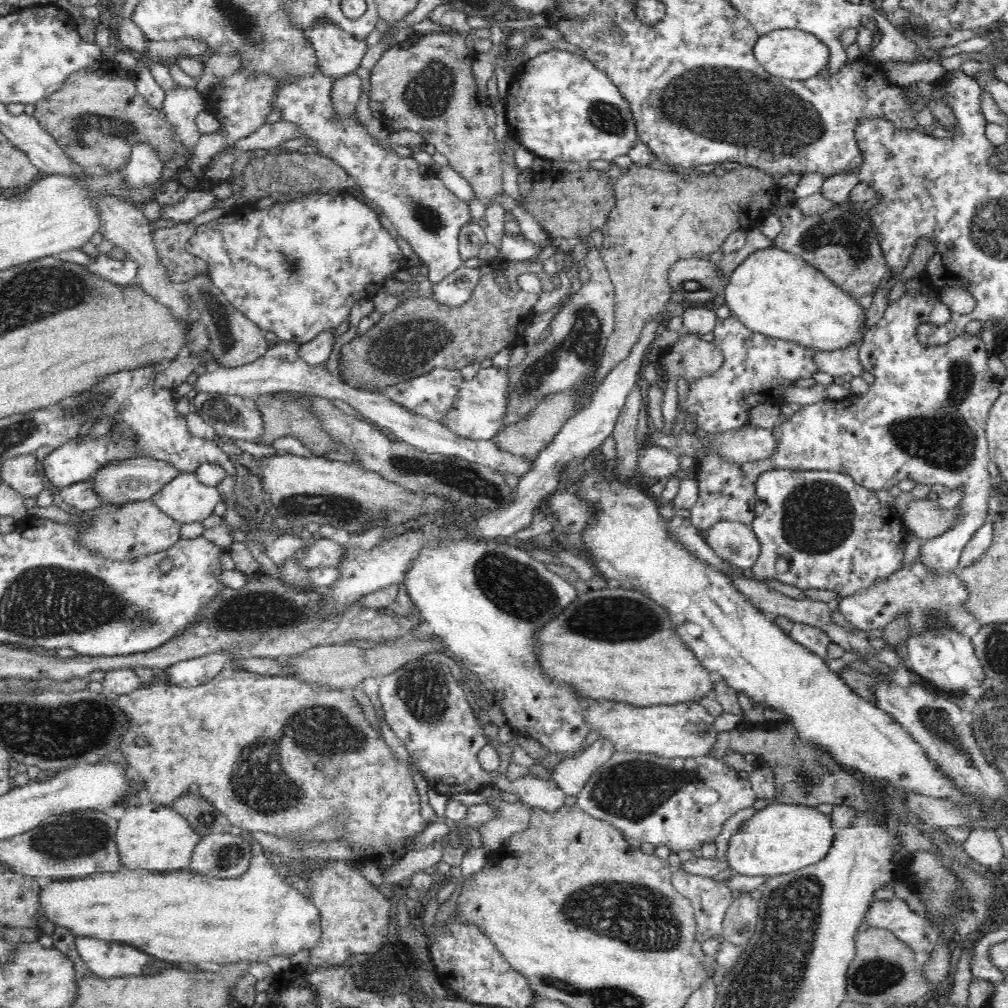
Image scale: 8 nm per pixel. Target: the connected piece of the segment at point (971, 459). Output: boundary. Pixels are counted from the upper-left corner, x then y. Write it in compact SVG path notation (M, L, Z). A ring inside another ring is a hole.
M922 282L918 290L904 292L896 302L886 308L883 317L864 334L859 348L862 366L874 375L874 384L862 396L851 393L839 400L822 400L818 404L802 405L786 422L772 429L778 435L780 446L772 458L747 462L742 466L750 477L761 476L775 469L800 468L805 471L843 472L870 491L897 486L900 480L915 480L918 484L942 484L946 489L962 487L964 501L958 506L963 512L961 524L936 539L924 540L920 548L923 562L931 570L948 574L958 570L958 562L964 546L986 523L988 499L995 481L988 472L986 421L994 402L998 400L1000 380L988 367L988 350L980 332L970 336L961 334L950 342L934 346L922 346L916 337L916 328L922 323L944 325L950 320L949 306L932 300L936 294L934 285Z

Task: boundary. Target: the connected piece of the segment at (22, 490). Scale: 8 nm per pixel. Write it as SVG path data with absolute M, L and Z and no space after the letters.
M34 453L16 456L2 464L2 480L22 497L38 498L44 492L44 476L38 474L38 457Z

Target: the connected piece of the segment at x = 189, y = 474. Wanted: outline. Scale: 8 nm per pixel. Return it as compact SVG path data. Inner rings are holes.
M182 471L151 502L173 520L192 524L213 516L214 508L222 501L219 490L202 484L196 471Z

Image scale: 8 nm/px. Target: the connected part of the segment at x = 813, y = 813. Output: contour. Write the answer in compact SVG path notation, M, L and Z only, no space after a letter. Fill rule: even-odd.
M775 802L742 823L730 838L725 858L735 874L770 877L788 874L820 862L828 854L836 831L831 817L817 807Z

